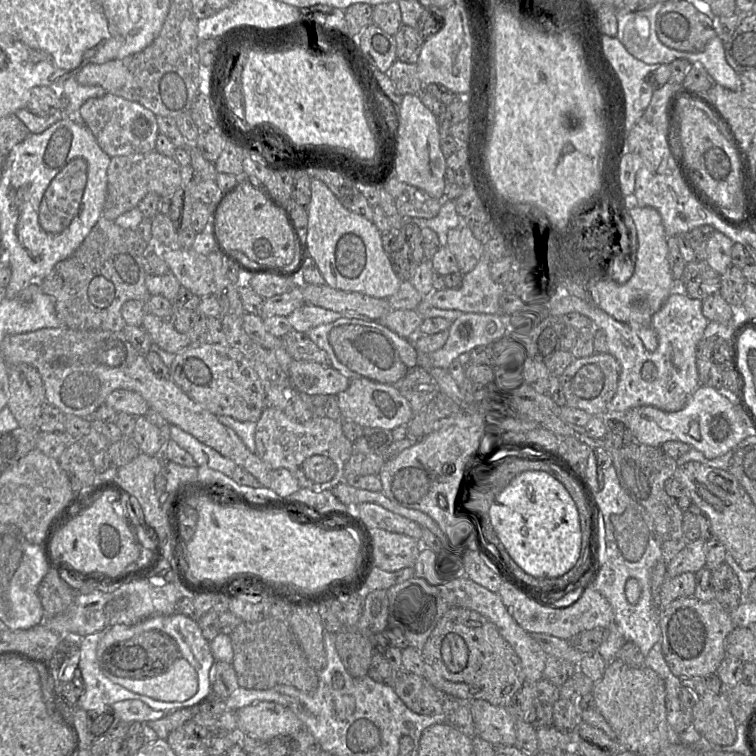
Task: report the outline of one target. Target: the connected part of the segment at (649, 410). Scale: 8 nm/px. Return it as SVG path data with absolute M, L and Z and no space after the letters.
M700 384L686 405L673 412L653 406L633 408L622 415L633 439L641 444L660 447L667 441L681 441L702 452L708 459L721 456L748 436L753 435L749 421L731 398L709 384Z

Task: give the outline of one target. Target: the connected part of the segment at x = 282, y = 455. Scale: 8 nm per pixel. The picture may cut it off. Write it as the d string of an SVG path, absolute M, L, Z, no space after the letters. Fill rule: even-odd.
M266 408L256 423L255 445L256 455L272 470L288 469L297 479L300 488L311 489L314 492L331 490L342 482L345 464L355 452L353 442L343 433L341 421L315 415L311 420L300 423L276 408Z

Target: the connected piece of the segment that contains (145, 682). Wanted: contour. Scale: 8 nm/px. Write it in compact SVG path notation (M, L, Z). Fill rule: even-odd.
M183 615L183 617L173 617L176 624L175 627L178 627L178 629L181 629L182 631L183 628L190 631L190 636L193 638L193 641L194 635L197 636L198 629L199 633L202 635L203 641L206 642L206 651L202 651L202 648L197 643L198 653L193 653L193 656L190 656L189 659L197 670L195 670L185 658L181 657L177 642L167 633L161 630L145 631L143 630L143 625L130 627L124 624L116 624L105 631L97 631L103 632L96 648L97 661L102 673L113 683L118 684L131 692L145 695L157 701L183 702L193 697L198 691L197 674L203 673L204 671L204 675L209 676L210 682L210 669L215 664L216 660L211 652L210 642L203 636L202 630L200 629L197 621L186 615Z

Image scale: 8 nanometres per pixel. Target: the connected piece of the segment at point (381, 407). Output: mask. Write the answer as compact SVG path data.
M365 377L351 379L348 388L337 394L337 400L342 420L350 420L363 428L393 430L400 425L407 425L413 416L409 402L397 385L379 383Z

